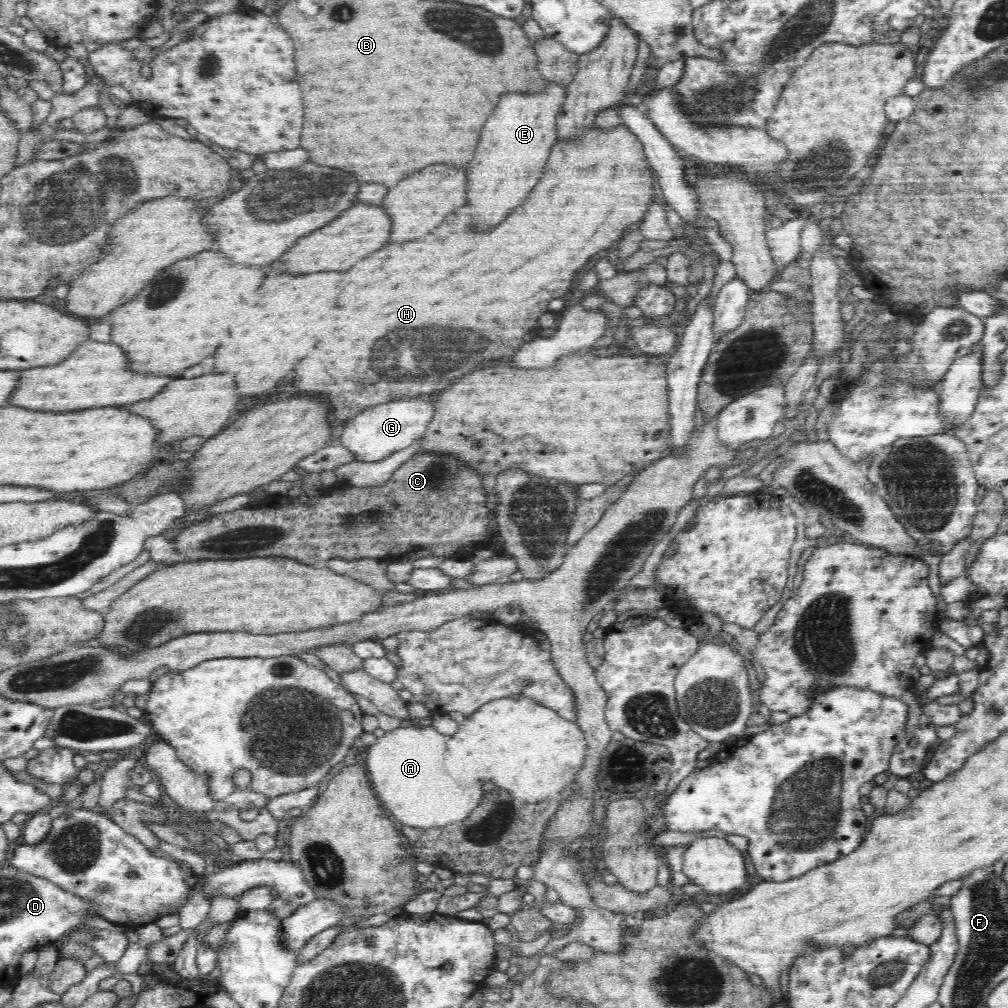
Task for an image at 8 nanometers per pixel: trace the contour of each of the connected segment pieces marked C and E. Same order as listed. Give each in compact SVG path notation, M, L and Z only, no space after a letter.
M418 452L412 458L409 458L394 474L392 478L382 484L382 486L364 486L352 488L332 488L332 492L328 495L320 495L314 498L308 498L306 503L302 503L298 498L291 498L287 494L266 494L261 497L256 497L251 500L245 507L225 513L218 513L208 517L206 520L197 524L192 524L176 538L171 537L175 543L175 548L179 552L184 552L190 561L200 560L236 560L240 558L254 558L256 556L262 557L282 557L298 561L300 564L310 566L322 566L327 560L331 558L343 558L344 560L356 560L363 558L374 558L383 560L386 556L396 556L396 554L410 553L416 549L423 548L430 550L433 556L443 556L446 558L472 558L472 554L477 550L488 549L494 540L494 532L491 532L493 526L497 524L496 518L493 518L494 513L486 507L486 495L482 488L482 476L469 466L466 466L451 456L451 454L434 454L433 452Z
M548 82L546 90L538 94L504 94L500 98L494 114L484 124L476 156L468 164L466 194L476 230L498 226L538 184L556 142L556 114L565 101L565 94L566 86Z

